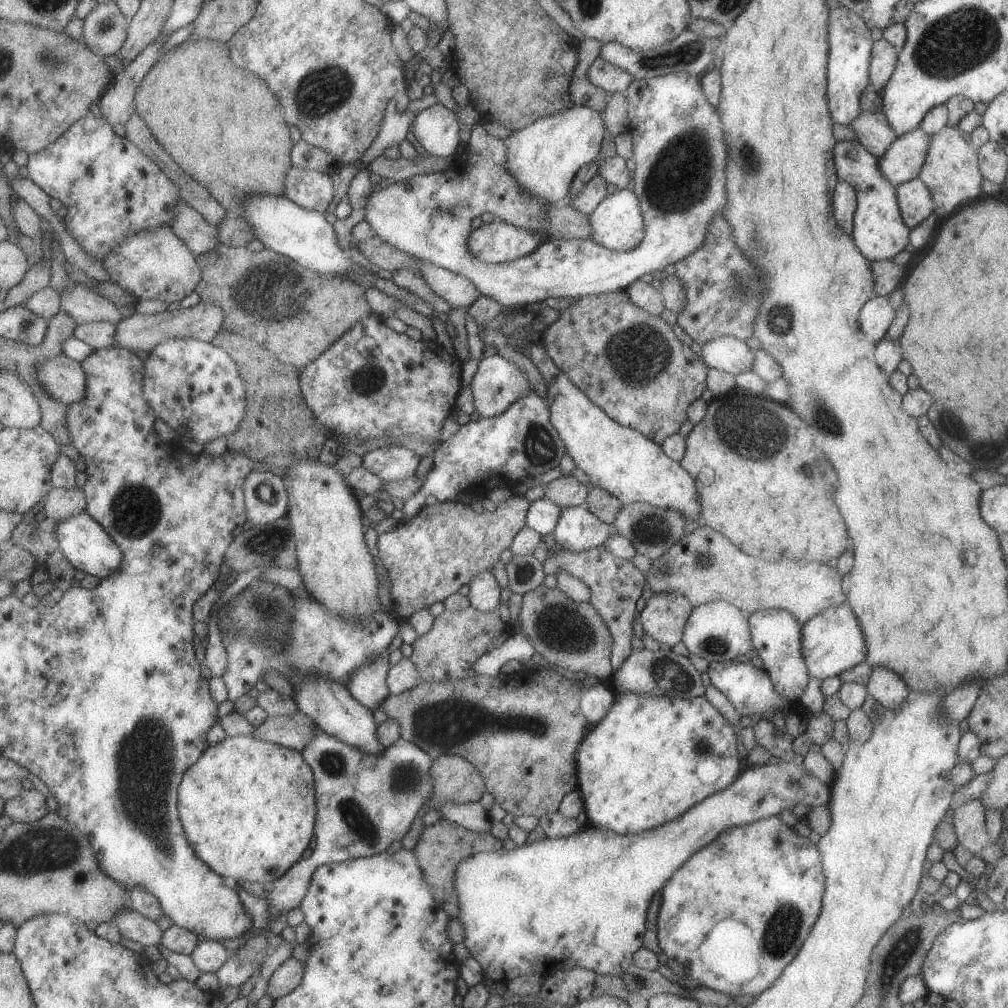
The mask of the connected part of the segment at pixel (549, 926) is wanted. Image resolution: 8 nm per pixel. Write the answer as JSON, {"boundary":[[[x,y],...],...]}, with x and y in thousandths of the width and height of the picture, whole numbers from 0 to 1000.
{"boundary":[[[768,754],[760,759],[742,760],[738,759],[735,766],[729,771],[729,774],[718,782],[717,784],[708,786],[700,790],[695,796],[688,798],[683,802],[676,810],[663,813],[656,817],[656,819],[644,822],[643,824],[631,825],[628,827],[619,827],[608,825],[606,822],[599,822],[592,818],[584,817],[582,820],[577,821],[572,827],[557,830],[547,831],[530,835],[521,835],[518,838],[511,840],[508,843],[499,843],[497,845],[478,845],[472,848],[461,850],[452,861],[452,868],[450,869],[451,883],[454,885],[454,892],[456,895],[456,908],[454,909],[460,921],[459,936],[465,942],[467,948],[471,949],[477,956],[484,971],[493,972],[493,974],[503,975],[513,969],[529,968],[540,966],[558,965],[573,959],[578,959],[587,962],[591,967],[606,967],[615,969],[628,958],[630,944],[638,938],[638,931],[641,927],[641,913],[646,893],[646,887],[654,885],[656,879],[666,871],[666,867],[680,855],[688,846],[690,846],[695,840],[703,837],[706,833],[711,831],[714,825],[719,822],[737,819],[744,815],[758,813],[765,809],[771,809],[779,803],[785,803],[790,798],[800,798],[804,802],[820,799],[823,795],[823,782],[818,780],[815,776],[806,771],[795,758],[785,755]]]}

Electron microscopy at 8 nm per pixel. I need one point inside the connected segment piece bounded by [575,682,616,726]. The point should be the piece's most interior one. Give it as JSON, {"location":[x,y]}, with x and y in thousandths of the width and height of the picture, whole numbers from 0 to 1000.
{"location":[591,695]}

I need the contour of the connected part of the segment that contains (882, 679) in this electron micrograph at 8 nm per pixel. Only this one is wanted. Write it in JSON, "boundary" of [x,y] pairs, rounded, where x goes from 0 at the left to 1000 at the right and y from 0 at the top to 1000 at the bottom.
{"boundary":[[[864,662],[860,679],[857,680],[861,688],[882,705],[891,705],[902,687],[891,669],[876,662]]]}

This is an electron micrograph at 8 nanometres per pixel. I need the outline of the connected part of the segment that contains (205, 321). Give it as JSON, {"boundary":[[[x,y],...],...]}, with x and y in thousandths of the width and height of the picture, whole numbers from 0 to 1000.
{"boundary":[[[197,300],[192,305],[162,309],[153,313],[132,310],[124,314],[115,327],[115,343],[129,348],[150,351],[153,345],[162,341],[166,336],[197,336],[210,340],[220,326],[223,317],[222,308],[215,303]]]}

